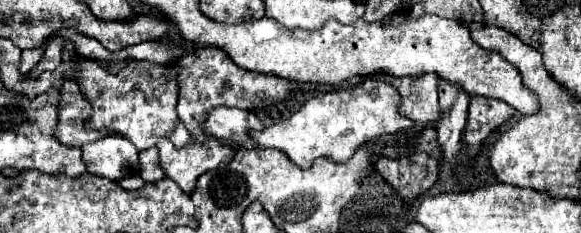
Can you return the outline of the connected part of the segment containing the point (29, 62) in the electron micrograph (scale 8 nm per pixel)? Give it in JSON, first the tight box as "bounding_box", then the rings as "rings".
{"bounding_box":[20,43,46,75],"rings":[[[46,43],[40,49],[26,49],[26,51],[22,51],[22,57],[20,57],[20,73],[26,75],[40,61],[40,57],[44,53],[44,47],[46,47]]]}

